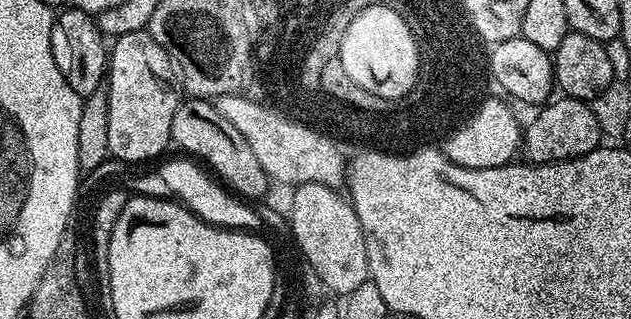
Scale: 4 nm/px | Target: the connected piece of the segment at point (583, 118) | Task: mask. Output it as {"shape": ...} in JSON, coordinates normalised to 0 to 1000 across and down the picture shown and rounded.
{"shape":[[[875,310],[853,342],[842,392],[826,414],[826,476],[842,514],[881,514],[891,502],[914,502],[951,461],[952,423],[941,351],[929,313]]]}

